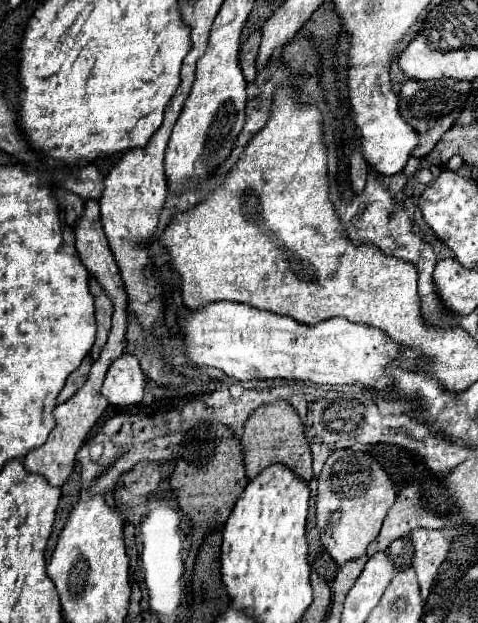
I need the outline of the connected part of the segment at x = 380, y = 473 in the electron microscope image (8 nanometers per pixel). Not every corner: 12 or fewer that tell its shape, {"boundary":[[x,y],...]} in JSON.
{"boundary":[[335,450],[317,526],[337,564],[377,538],[397,490],[371,454]]}

